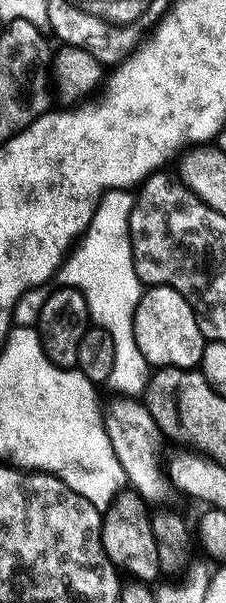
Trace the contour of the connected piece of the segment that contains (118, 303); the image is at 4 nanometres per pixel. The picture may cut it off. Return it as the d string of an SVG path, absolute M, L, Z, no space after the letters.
M126 187L113 188L100 196L89 226L60 264L57 280L60 285L79 289L88 298L99 296L98 323L113 338L113 370L109 388L120 396L139 398L147 391L149 365L141 350L137 350L133 334L133 318L145 285L137 278L137 270L133 266L129 222L136 197L129 193Z

